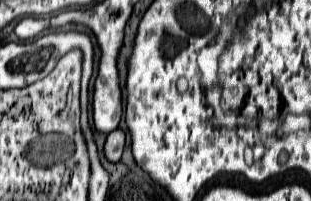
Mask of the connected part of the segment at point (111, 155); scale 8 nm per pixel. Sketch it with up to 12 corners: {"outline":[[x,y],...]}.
{"outline":[[115,129],[105,143],[105,155],[117,163],[125,149],[125,131]]}

